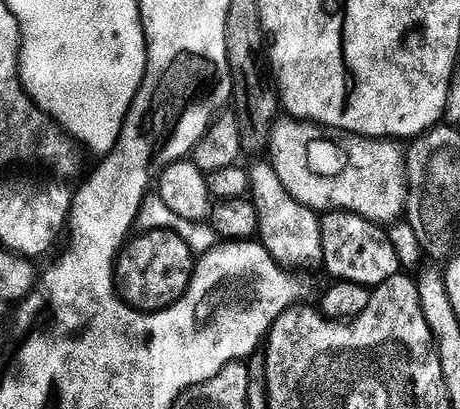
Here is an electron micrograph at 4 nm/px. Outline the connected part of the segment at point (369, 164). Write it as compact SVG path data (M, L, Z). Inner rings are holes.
M279 118L274 121L270 132L269 163L277 170L277 178L285 190L305 206L320 214L325 212L352 212L366 220L376 222L398 221L405 209L405 176L403 174L403 152L391 138L340 135L340 140L319 137L320 125L296 118Z

